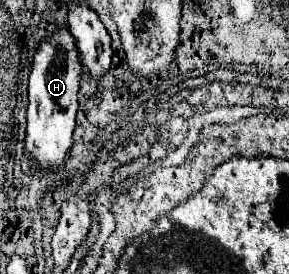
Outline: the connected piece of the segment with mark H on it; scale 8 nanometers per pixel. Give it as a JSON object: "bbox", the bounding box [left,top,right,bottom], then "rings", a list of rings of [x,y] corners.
{"bbox":[25,26,83,168],"rings":[[[67,26],[57,28],[47,40],[43,40],[37,46],[29,76],[25,146],[31,152],[31,158],[35,158],[41,168],[63,164],[69,154],[69,148],[73,146],[77,92],[81,84],[81,74],[83,66],[79,64],[79,50],[75,50],[75,38],[67,30]]]}

